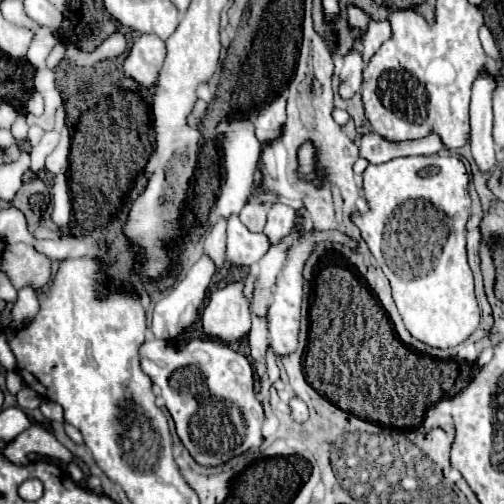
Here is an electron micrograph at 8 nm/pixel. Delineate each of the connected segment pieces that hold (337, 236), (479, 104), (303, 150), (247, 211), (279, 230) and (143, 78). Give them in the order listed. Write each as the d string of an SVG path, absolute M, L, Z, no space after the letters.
M326 231L326 233L310 233L310 239L304 239L306 233L302 233L302 237L298 239L298 243L290 249L288 253L288 261L286 265L282 267L282 273L276 281L276 287L274 287L274 293L272 293L272 303L270 303L270 309L268 309L268 327L270 327L270 339L272 339L272 349L276 353L288 353L294 349L296 345L296 339L298 339L298 315L300 315L300 295L302 295L302 267L304 267L304 261L308 259L312 247L316 241L332 241L332 243L340 243L340 245L356 245L352 239L348 239L346 235L342 235L340 231Z
M478 73L478 81L474 81L472 89L472 103L470 103L470 147L472 155L482 171L488 171L494 167L494 139L492 139L492 91L494 83L486 73Z
M304 141L298 149L298 171L296 175L306 181L312 183L314 187L322 187L324 185L324 177L318 175L316 169L316 157L318 157L318 149L312 141Z
M252 197L247 201L242 211L240 211L240 221L250 229L250 231L262 231L266 223L266 207L258 197Z
M274 203L268 211L268 225L266 225L266 235L270 239L270 233L276 233L276 239L270 239L270 243L276 243L280 237L288 235L294 229L294 209L282 203Z
M142 35L138 41L134 41L128 57L122 63L124 73L142 87L152 89L158 81L164 55L166 49L162 39L158 39L156 35Z

